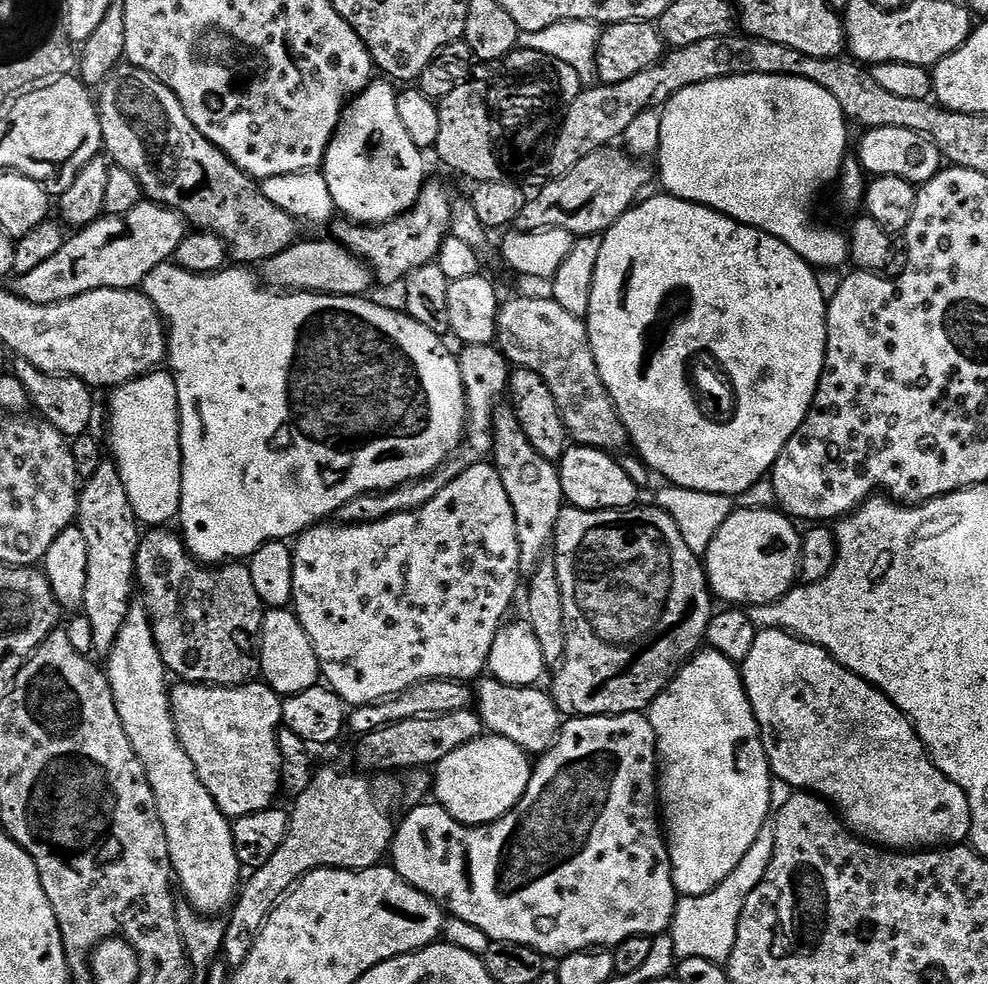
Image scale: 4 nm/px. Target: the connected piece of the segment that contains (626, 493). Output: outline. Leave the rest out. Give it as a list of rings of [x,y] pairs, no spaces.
[[[569,446],[564,449],[558,461],[562,494],[571,507],[580,508],[584,512],[598,510],[618,510],[630,508],[637,503],[638,489],[630,480],[615,455],[603,452],[601,448]]]

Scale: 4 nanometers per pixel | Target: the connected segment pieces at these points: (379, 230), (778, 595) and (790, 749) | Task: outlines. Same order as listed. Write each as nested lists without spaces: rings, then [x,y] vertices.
[[[428,182],[420,189],[420,196],[412,208],[395,220],[387,220],[385,224],[361,226],[347,218],[340,218],[331,228],[331,235],[364,261],[379,283],[381,280],[384,284],[399,285],[410,275],[412,269],[433,263],[439,257],[440,248],[449,239],[452,230],[452,200],[442,185]]]
[[[737,507],[722,523],[721,528],[709,543],[708,551],[702,557],[705,572],[708,573],[708,587],[717,601],[725,600],[728,606],[751,606],[773,604],[781,600],[797,583],[800,570],[801,529],[789,517],[775,507]]]
[[[766,628],[757,631],[754,646],[742,665],[742,679],[754,718],[760,723],[760,737],[764,743],[766,758],[768,765],[772,768],[773,777],[777,780],[785,780],[794,790],[811,790],[817,796],[827,800],[842,817],[845,825],[861,840],[885,850],[939,850],[945,846],[963,845],[971,837],[970,802],[962,786],[950,782],[950,778],[946,778],[946,774],[942,774],[942,770],[934,766],[908,716],[902,714],[902,710],[898,710],[898,706],[894,706],[894,702],[890,702],[890,698],[886,698],[882,690],[858,678],[858,674],[846,670],[846,666],[838,663],[822,646],[806,642],[782,628]]]

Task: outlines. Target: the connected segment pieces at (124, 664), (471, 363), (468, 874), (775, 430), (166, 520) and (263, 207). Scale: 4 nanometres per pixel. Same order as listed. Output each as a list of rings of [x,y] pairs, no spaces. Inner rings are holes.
[[[133,606],[129,610],[106,660],[106,675],[114,694],[114,706],[118,706],[118,718],[122,718],[126,738],[130,738],[134,754],[138,754],[138,762],[142,762],[146,778],[150,778],[150,790],[154,790],[158,818],[162,818],[162,830],[166,830],[170,862],[179,889],[181,886],[188,899],[185,901],[197,912],[208,918],[219,917],[236,902],[242,887],[242,865],[234,850],[229,817],[214,802],[210,790],[202,786],[202,778],[198,778],[198,770],[194,770],[190,754],[182,750],[172,717],[170,673],[154,642],[147,608]]]
[[[469,344],[461,347],[458,359],[464,393],[468,399],[468,423],[460,447],[452,455],[447,456],[442,466],[435,468],[429,476],[411,480],[385,492],[363,492],[358,498],[350,498],[350,502],[346,502],[346,506],[342,506],[336,512],[335,523],[369,524],[399,512],[416,512],[422,506],[426,506],[426,502],[430,502],[430,498],[434,498],[450,482],[454,482],[454,478],[462,475],[467,468],[485,463],[491,457],[492,415],[496,405],[505,399],[508,391],[510,365],[499,347],[492,344]]]
[[[631,712],[621,716],[578,716],[565,719],[552,747],[535,761],[526,794],[522,794],[517,804],[494,822],[475,826],[460,824],[439,802],[428,803],[421,802],[409,807],[404,821],[395,825],[390,849],[391,867],[410,886],[435,900],[449,917],[470,922],[470,926],[478,926],[478,930],[482,930],[489,941],[514,942],[537,948],[545,958],[563,958],[575,952],[612,950],[631,936],[655,938],[665,935],[671,929],[678,893],[672,877],[672,863],[662,827],[662,816],[658,811],[656,735],[647,715]]]
[[[667,194],[659,195],[652,196],[649,200],[647,198],[641,199],[635,206],[629,208],[626,214],[622,214],[622,218],[618,218],[618,222],[614,222],[614,226],[610,226],[608,231],[603,233],[604,241],[602,242],[602,250],[598,250],[598,266],[594,270],[594,290],[590,290],[590,310],[586,317],[588,337],[590,338],[590,346],[594,354],[594,362],[598,362],[598,374],[602,374],[602,382],[610,394],[621,422],[626,426],[628,438],[635,455],[639,456],[657,477],[658,475],[665,476],[666,479],[664,480],[669,485],[686,487],[694,491],[704,491],[706,494],[740,498],[751,490],[756,483],[765,479],[771,473],[774,462],[778,462],[778,454],[782,454],[786,442],[790,442],[790,438],[794,438],[798,426],[802,426],[802,422],[814,402],[814,394],[818,390],[818,382],[822,378],[822,370],[826,362],[828,301],[822,298],[822,293],[818,290],[817,269],[805,262],[798,254],[794,254],[794,250],[790,250],[790,246],[786,246],[786,242],[782,242],[778,238],[774,238],[757,228],[739,224],[737,220],[731,220],[721,212],[707,208],[705,204],[695,204],[689,200],[680,200],[677,196],[669,196]]]
[[[153,370],[137,380],[127,380],[125,384],[119,385],[111,396],[113,452],[111,455],[122,474],[122,482],[130,498],[130,506],[134,506],[134,514],[141,525],[171,525],[171,520],[173,523],[180,515],[184,473],[184,463],[180,453],[180,403],[172,373],[168,370]]]
[[[121,62],[113,72],[111,72],[104,83],[98,88],[98,111],[100,114],[100,125],[102,126],[102,145],[103,151],[110,157],[111,163],[122,170],[130,170],[130,174],[134,174],[134,178],[138,178],[141,193],[153,204],[165,204],[167,208],[174,208],[185,221],[193,229],[201,232],[213,232],[218,234],[218,238],[222,238],[222,242],[228,247],[228,255],[237,265],[240,266],[256,266],[261,262],[268,260],[274,254],[278,254],[282,250],[286,250],[291,244],[296,243],[298,239],[298,222],[290,214],[286,214],[284,210],[278,210],[278,206],[274,206],[274,202],[270,202],[270,198],[266,198],[262,194],[259,183],[253,180],[251,176],[242,171],[238,166],[234,166],[234,162],[230,162],[230,158],[226,158],[226,154],[222,150],[218,150],[218,146],[214,146],[214,142],[210,142],[198,130],[198,126],[194,126],[194,122],[190,122],[190,118],[186,114],[186,110],[182,106],[182,102],[178,102],[178,98],[165,86],[162,82],[158,82],[158,78],[154,78],[146,70],[135,68],[132,64]]]

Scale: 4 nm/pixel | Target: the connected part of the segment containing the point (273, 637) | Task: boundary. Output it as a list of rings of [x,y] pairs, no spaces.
[[[288,608],[265,611],[260,635],[260,676],[263,683],[269,684],[282,698],[302,694],[302,690],[310,690],[321,683],[318,654],[314,654],[314,646],[306,630],[302,630],[302,622],[295,611]]]

